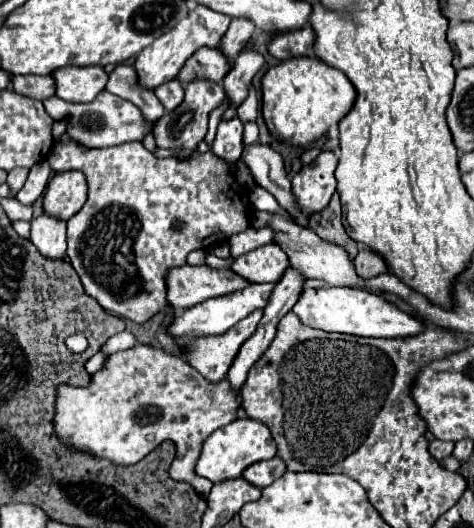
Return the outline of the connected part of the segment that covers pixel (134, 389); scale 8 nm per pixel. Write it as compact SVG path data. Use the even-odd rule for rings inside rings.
M136 344L130 350L112 354L104 370L92 374L92 380L86 388L74 388L68 384L58 386L54 426L56 434L60 436L60 440L64 440L64 444L76 446L78 450L90 450L98 458L108 458L124 466L140 462L164 440L172 440L176 446L176 456L169 469L170 477L176 481L192 484L200 496L206 498L213 484L206 478L196 476L194 472L202 442L220 426L234 422L238 418L238 408L240 408L238 392L232 392L232 386L228 384L226 378L220 382L208 382L182 358L170 356L164 350L154 350L152 346Z

